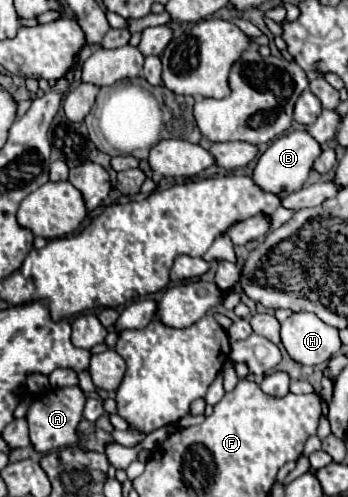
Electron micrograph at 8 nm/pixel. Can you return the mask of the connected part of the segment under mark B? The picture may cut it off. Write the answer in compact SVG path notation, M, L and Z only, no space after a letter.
M298 129L292 133L284 133L282 137L278 137L258 159L256 167L254 167L254 183L258 183L258 187L262 187L264 191L270 193L294 193L300 191L304 181L310 175L312 163L316 161L316 157L322 153L320 143L306 131L306 129Z

